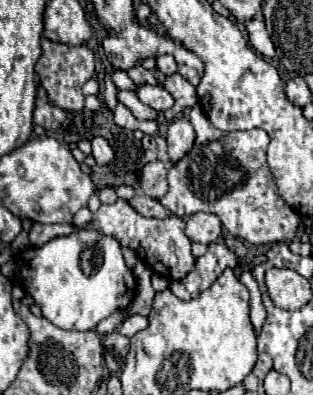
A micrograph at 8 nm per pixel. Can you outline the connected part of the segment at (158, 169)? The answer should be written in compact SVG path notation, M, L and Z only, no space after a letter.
M155 160L143 166L141 172L141 192L149 198L163 198L167 194L167 164Z

